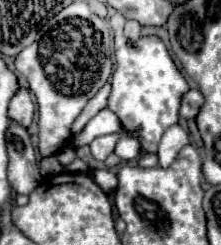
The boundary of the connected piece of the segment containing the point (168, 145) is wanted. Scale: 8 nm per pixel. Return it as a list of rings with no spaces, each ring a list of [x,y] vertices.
[[[179,124],[167,128],[165,134],[163,134],[163,138],[161,138],[161,142],[159,142],[159,150],[157,150],[157,154],[159,154],[159,166],[167,168],[177,158],[179,150],[185,144],[189,144],[189,134],[187,134],[185,128],[181,128]]]

